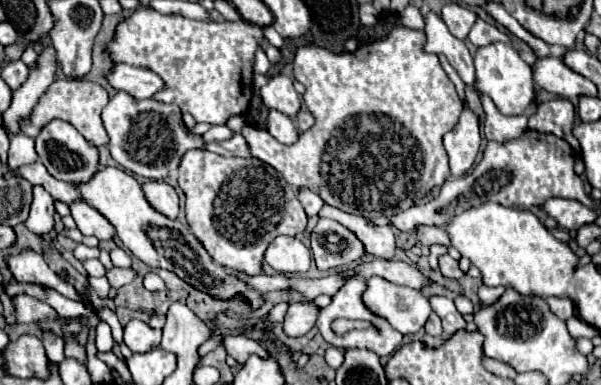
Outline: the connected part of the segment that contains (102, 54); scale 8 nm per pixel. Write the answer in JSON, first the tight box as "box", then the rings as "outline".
{"box":[84,31,117,98],"outline":[[[100,31],[98,33],[98,38],[94,41],[92,48],[92,67],[89,73],[84,77],[87,80],[104,86],[110,98],[117,93],[117,90],[109,86],[105,76],[109,74],[109,70],[111,70],[115,63],[111,62],[107,56],[105,46],[107,42],[111,40],[113,34],[114,31]]]}

